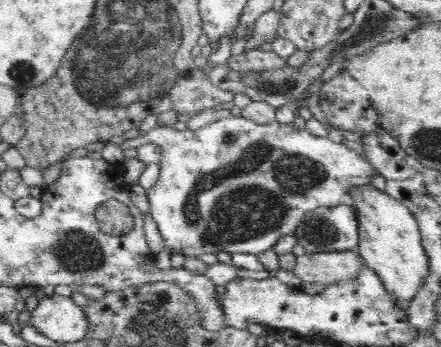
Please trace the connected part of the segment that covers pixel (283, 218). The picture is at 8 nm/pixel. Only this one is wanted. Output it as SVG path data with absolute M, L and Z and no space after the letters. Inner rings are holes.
M230 114L227 117L220 118L220 120L213 120L198 130L187 129L180 131L174 126L158 125L144 137L126 139L122 146L125 148L138 148L142 144L146 144L146 142L154 142L161 149L161 160L157 166L160 170L158 182L150 190L147 190L148 200L150 201L148 214L158 225L166 248L169 248L171 252L178 252L186 257L198 257L206 253L216 255L220 251L229 252L230 254L244 253L253 255L266 252L284 234L293 234L296 224L304 218L307 212L324 206L338 206L338 204L352 206L352 202L349 201L349 190L352 190L353 186L360 186L361 183L371 184L372 177L377 175L368 161L344 144L336 144L336 142L332 142L326 136L324 138L322 136L312 136L304 128L296 128L293 123L281 124L278 121L274 121L268 124L258 124L253 120L244 118L242 115L233 116Z

